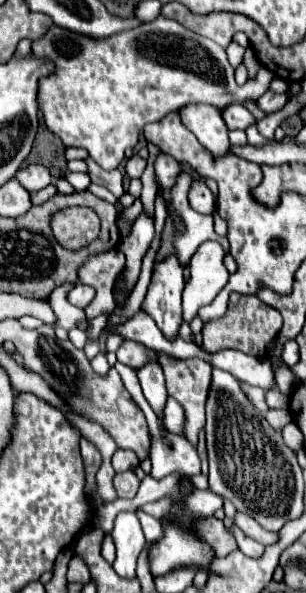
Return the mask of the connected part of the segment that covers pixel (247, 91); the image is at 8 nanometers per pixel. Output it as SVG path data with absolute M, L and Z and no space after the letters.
M158 17L156 21L144 23L130 31L122 31L108 39L88 39L54 25L40 41L34 41L32 53L50 57L56 63L56 71L40 81L38 91L40 109L44 113L48 129L60 135L66 147L84 147L90 157L106 171L118 169L124 163L124 151L138 143L138 137L146 123L160 121L168 113L178 111L188 103L208 103L218 109L230 107L232 103L258 103L258 99L270 89L270 81L274 79L272 71L260 67L254 79L250 79L242 87L236 85L226 51L218 43L204 39L202 35L168 17Z

